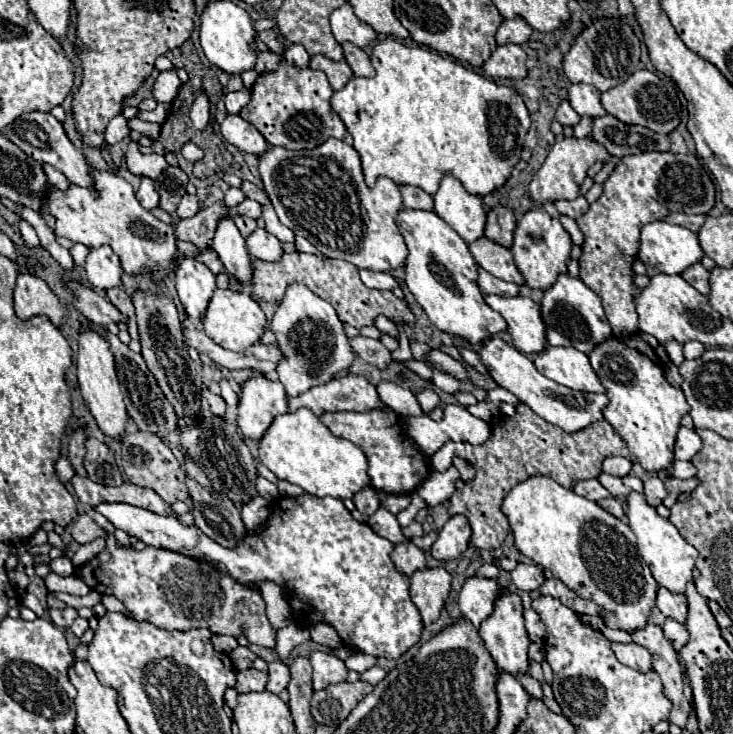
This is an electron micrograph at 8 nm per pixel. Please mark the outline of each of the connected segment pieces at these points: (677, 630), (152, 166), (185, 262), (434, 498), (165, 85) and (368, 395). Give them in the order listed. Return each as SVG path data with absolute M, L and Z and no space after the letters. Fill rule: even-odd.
M672 618L666 620L666 624L662 626L662 630L664 630L664 636L672 642L672 646L674 646L676 652L680 652L680 648L688 642L688 630L684 628L684 624L680 624L680 622L672 620Z
M136 142L129 143L128 152L126 152L126 162L128 162L128 170L136 176L148 176L148 178L158 178L166 168L168 162L164 156L160 154L142 154L138 152Z
M184 256L176 266L176 290L186 314L192 320L200 320L216 288L216 276L210 268L196 260L196 256Z
M450 466L446 472L432 472L432 476L428 476L428 480L416 490L428 504L428 508L446 502L452 492L454 492L454 484L460 478L460 472L456 466Z
M176 68L172 70L164 70L158 80L154 82L154 100L156 102L172 102L178 96L182 82L178 78Z
M362 374L336 376L322 386L314 386L304 394L288 398L289 412L296 412L298 408L310 408L316 416L322 416L328 410L366 412L368 408L380 408L380 406L384 404L378 398L376 388Z

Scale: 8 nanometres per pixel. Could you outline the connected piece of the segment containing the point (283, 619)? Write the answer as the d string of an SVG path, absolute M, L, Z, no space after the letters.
M264 580L258 584L258 590L266 602L266 616L268 616L274 630L280 630L280 628L294 622L292 620L292 608L288 604L288 598L286 598L282 586L278 586L276 582Z

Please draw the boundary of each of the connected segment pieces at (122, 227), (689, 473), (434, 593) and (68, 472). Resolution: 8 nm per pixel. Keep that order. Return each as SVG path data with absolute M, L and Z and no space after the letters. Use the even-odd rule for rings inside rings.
M92 168L90 176L94 184L88 188L76 184L70 184L68 190L58 190L52 184L46 188L42 212L56 218L56 236L82 242L88 248L110 244L128 274L150 270L164 276L172 268L176 252L172 226L156 220L148 210L144 210L138 204L132 186L118 174Z
M674 462L670 476L672 478L692 478L696 474L696 468L692 462Z
M442 566L416 570L410 576L410 596L412 602L418 606L426 626L438 620L444 602L450 594L450 586L452 586L452 574Z
M60 456L60 460L58 460L56 464L58 464L58 466L56 466L58 478L60 478L62 482L70 482L70 478L74 476L74 466L70 464L70 460L64 458L64 456Z

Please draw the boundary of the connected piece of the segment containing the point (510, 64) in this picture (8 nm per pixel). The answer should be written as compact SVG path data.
M518 44L498 46L490 58L484 62L482 70L490 78L524 78L528 74L526 68L526 52Z

